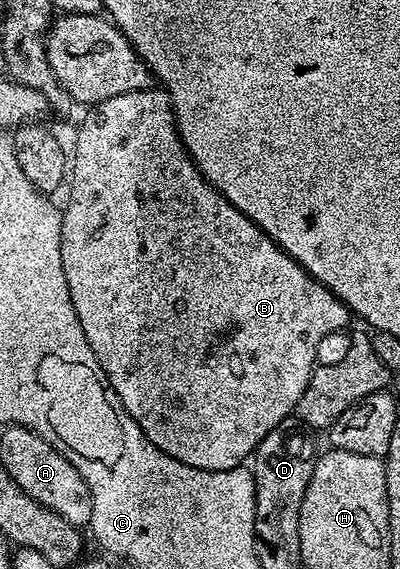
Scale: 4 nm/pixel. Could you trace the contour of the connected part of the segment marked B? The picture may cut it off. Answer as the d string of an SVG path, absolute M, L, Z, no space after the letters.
M164 89L119 93L117 97L107 97L102 103L92 104L86 111L89 112L82 117L81 124L77 127L77 140L73 143L73 151L71 147L71 182L69 183L71 201L61 217L63 277L67 277L67 289L71 293L71 305L75 305L75 313L79 317L79 325L83 325L83 337L87 337L87 345L91 345L93 355L99 361L101 368L105 370L105 378L108 379L110 385L115 389L123 409L141 426L146 437L163 453L175 457L175 461L183 461L183 465L191 465L195 469L207 469L208 471L235 469L246 462L245 458L248 460L256 452L263 439L280 422L283 422L284 419L296 412L299 405L299 397L303 397L303 389L307 389L307 381L313 376L314 366L318 362L317 350L320 349L321 342L332 331L337 331L340 327L347 326L349 319L351 320L351 312L342 299L337 297L335 293L331 293L331 289L327 289L319 280L307 274L274 239L267 237L267 233L263 233L263 229L259 229L259 225L255 225L243 213L239 213L239 209L235 209L235 205L231 205L231 201L227 201L227 197L223 197L223 193L216 191L207 182L203 177L203 173L197 168L195 161L189 155L189 151L183 145L181 135L177 131L177 119L173 115L173 106L169 100L168 93Z

